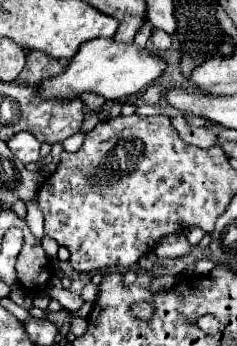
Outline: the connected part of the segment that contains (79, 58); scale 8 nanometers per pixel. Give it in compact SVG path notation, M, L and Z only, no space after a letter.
M94 39L80 45L76 55L62 69L62 73L40 81L36 95L42 101L58 101L58 103L80 99L84 93L102 95L108 101L116 101L140 93L144 87L154 83L164 73L164 67L166 63L160 55L154 55L148 49L138 49L134 43L118 45L112 39Z

